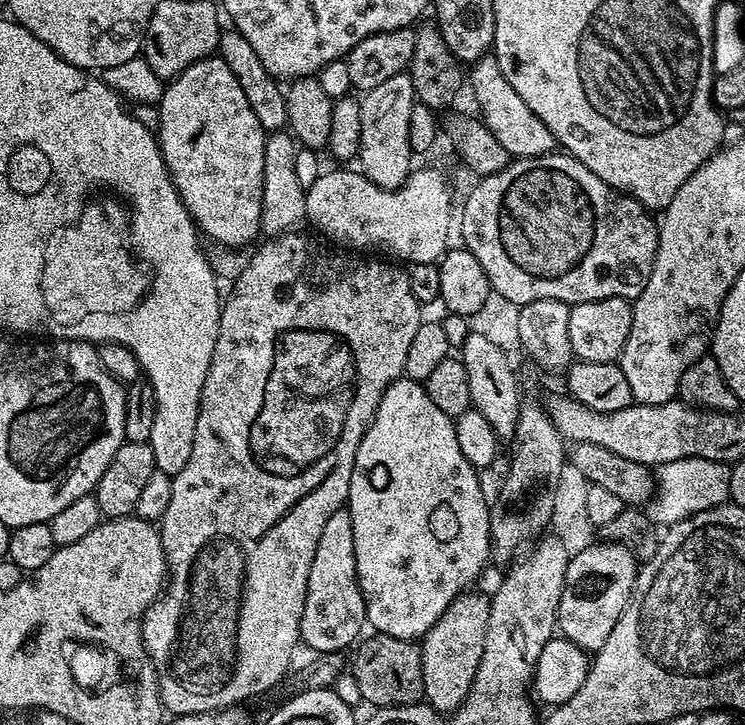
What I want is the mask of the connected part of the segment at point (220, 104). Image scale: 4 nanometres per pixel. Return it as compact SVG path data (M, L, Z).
M213 54L186 66L173 80L167 81L162 98L158 101L160 122L158 139L162 158L170 178L192 216L197 229L217 245L228 249L243 249L255 236L261 235L262 166L266 133L258 122L238 78L230 74L226 62Z

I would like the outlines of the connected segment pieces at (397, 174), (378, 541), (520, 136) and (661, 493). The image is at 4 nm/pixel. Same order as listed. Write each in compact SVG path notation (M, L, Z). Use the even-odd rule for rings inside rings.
M407 71L399 72L394 78L382 82L382 86L374 86L374 90L363 93L360 100L362 146L358 157L358 168L368 177L370 182L374 182L383 188L401 188L413 171L414 163L412 164L412 159L414 159L414 153L410 146L410 110L417 102L416 91Z
M401 378L392 381L391 386L382 394L382 402L378 402L376 416L368 423L366 434L358 446L358 454L354 458L354 470L350 478L347 510L350 522L354 522L354 562L358 582L364 599L364 614L369 625L372 624L382 636L393 636L403 640L415 641L422 638L442 618L442 614L454 598L465 591L480 576L480 571L490 564L492 555L492 539L490 538L489 497L484 497L484 488L480 485L481 473L462 455L458 446L458 434L453 417L442 414L434 402L430 402L430 394L426 394L423 383L419 380Z
M495 55L483 56L471 65L466 80L480 107L479 119L484 121L490 134L494 134L498 142L502 142L502 148L508 152L509 157L547 156L557 147L554 134L550 134L550 126L546 126L546 122L542 122L542 118L538 118L538 114L534 114L534 110L530 110L526 102L522 102L522 94L518 94L518 90L514 90L514 86L506 82Z
M682 458L666 462L654 476L654 495L646 508L648 517L657 526L671 526L700 512L720 507L728 500L728 469L727 463L706 458Z

